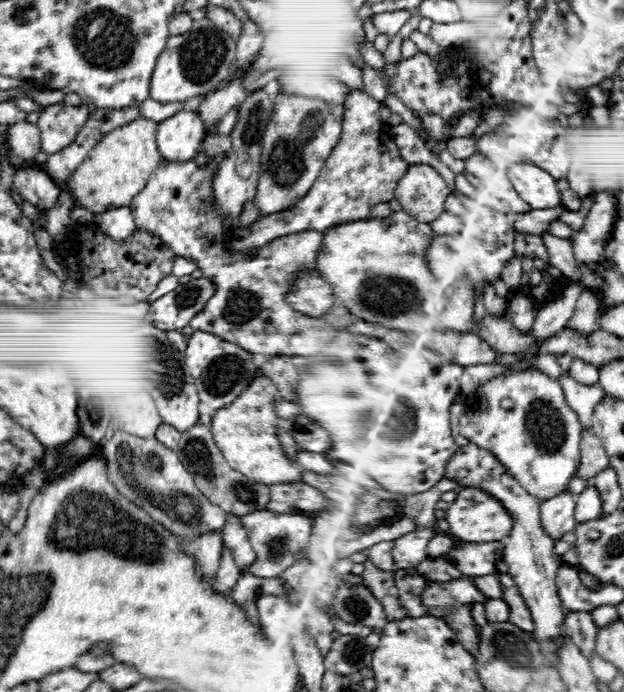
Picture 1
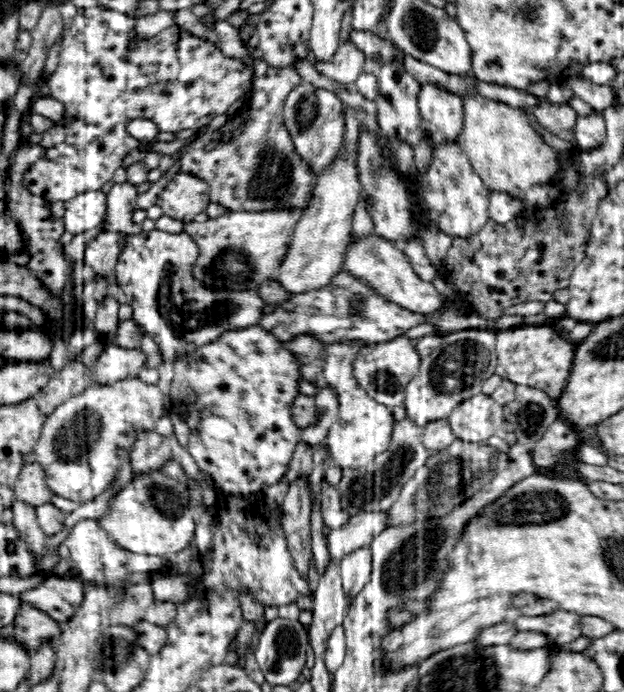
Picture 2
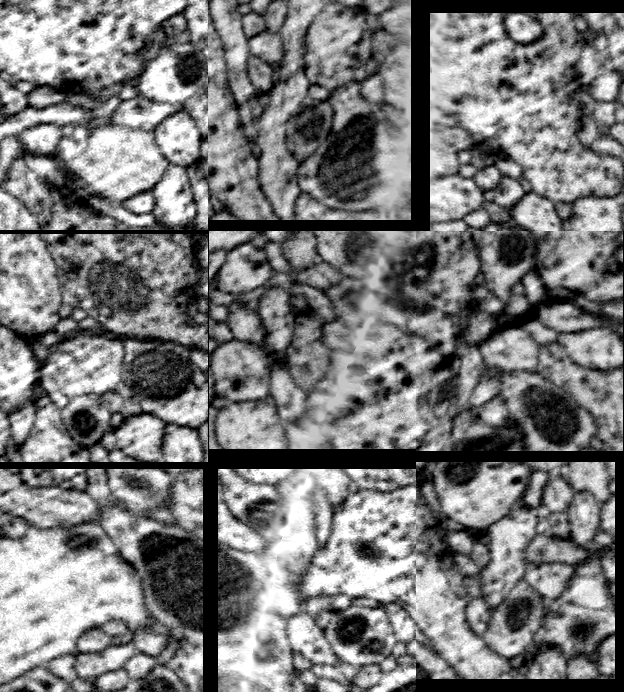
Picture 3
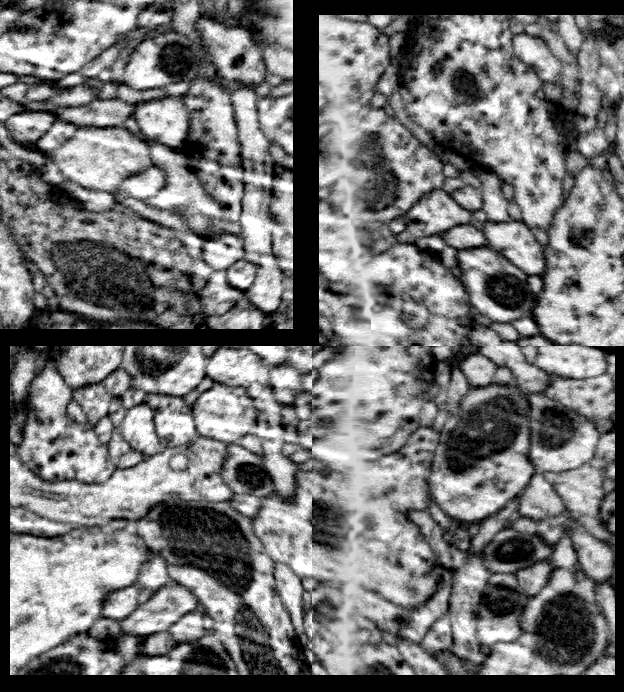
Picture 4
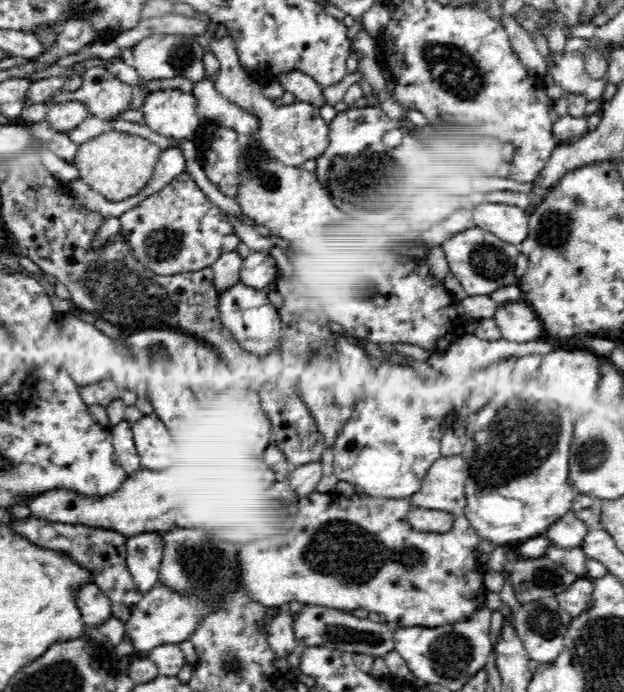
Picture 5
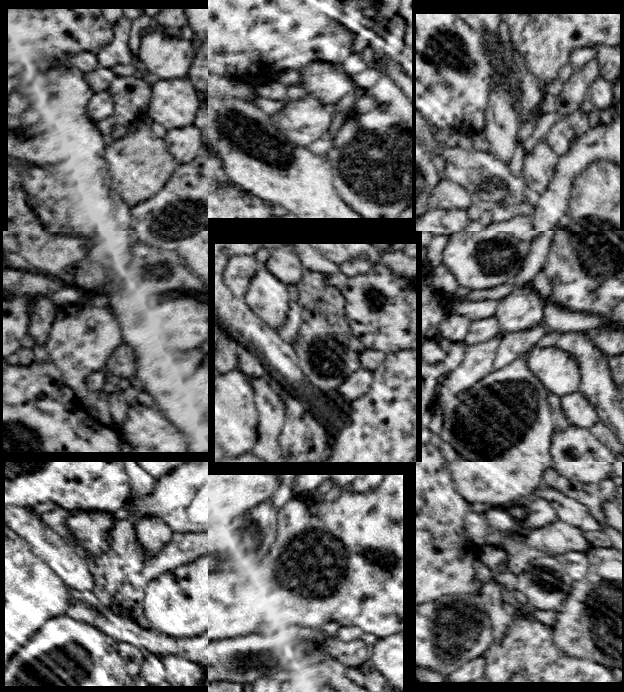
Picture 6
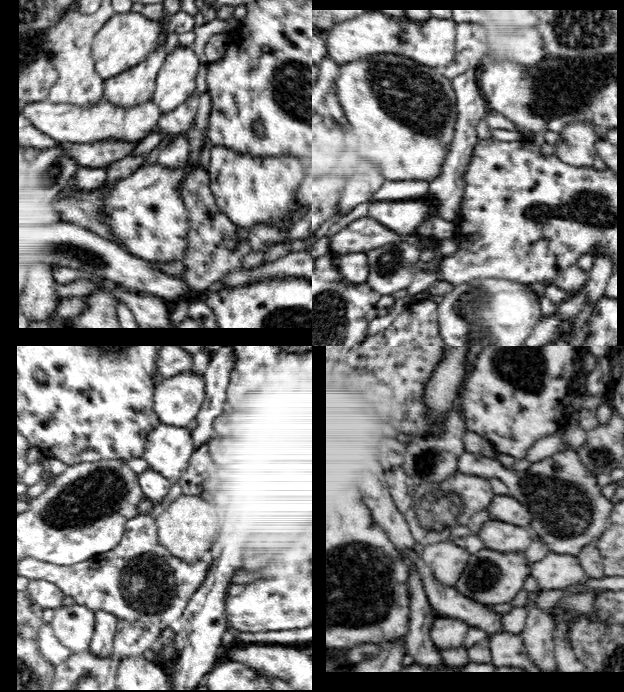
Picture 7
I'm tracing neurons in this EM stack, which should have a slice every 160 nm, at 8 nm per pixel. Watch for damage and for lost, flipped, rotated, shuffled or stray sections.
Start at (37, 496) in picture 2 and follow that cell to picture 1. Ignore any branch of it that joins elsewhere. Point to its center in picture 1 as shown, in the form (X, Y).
(595, 459)

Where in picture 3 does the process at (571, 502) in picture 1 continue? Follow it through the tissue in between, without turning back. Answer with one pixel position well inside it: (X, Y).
(507, 566)

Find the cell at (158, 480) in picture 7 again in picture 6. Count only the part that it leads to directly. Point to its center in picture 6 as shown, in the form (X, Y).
(185, 143)

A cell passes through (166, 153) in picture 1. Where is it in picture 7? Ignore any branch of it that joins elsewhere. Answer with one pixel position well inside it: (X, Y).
(168, 449)

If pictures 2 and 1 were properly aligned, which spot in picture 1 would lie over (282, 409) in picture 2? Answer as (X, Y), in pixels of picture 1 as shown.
(341, 430)

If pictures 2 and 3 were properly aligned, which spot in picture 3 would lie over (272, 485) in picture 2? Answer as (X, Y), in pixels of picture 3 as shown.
(364, 486)

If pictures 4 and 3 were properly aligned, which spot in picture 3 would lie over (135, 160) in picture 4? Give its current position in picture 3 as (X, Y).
(151, 172)

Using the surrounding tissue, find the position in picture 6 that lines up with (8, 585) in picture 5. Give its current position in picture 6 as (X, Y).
(9, 569)

